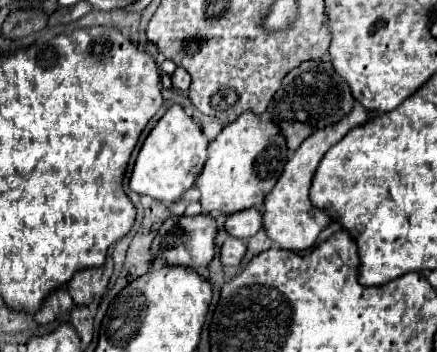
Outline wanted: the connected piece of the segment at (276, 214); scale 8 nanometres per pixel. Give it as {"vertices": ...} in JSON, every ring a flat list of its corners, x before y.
{"vertices":[[356,102,354,110,342,122,336,122,328,128,322,128,322,130,316,130,314,134,310,134,302,142,302,146,294,152,294,156,286,162,276,186,272,188,270,194,266,194,264,208,262,208,262,218,264,218,262,228,274,244,278,244,284,250,306,250,316,242,318,234,332,222,330,216,326,216,322,212,312,212,310,198,308,198,312,176,314,176,318,162,326,154,326,150,330,150,336,142,340,142,348,130,364,124,366,120,368,120,368,110,364,106,360,106,360,102]]}

